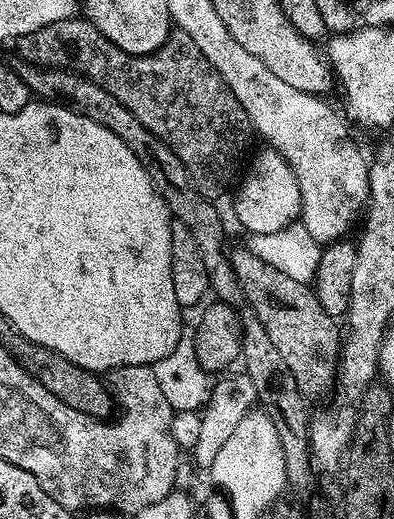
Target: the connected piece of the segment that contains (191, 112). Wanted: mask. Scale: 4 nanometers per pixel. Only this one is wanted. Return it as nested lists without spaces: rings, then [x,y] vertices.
[[[75,17],[52,21],[52,25],[22,35],[16,40],[16,47],[23,64],[75,71],[112,93],[157,142],[159,139],[186,166],[187,173],[198,182],[199,195],[214,201],[217,195],[235,186],[252,136],[250,118],[188,33],[171,30],[160,49],[150,55],[133,55],[108,41],[89,19]]]

